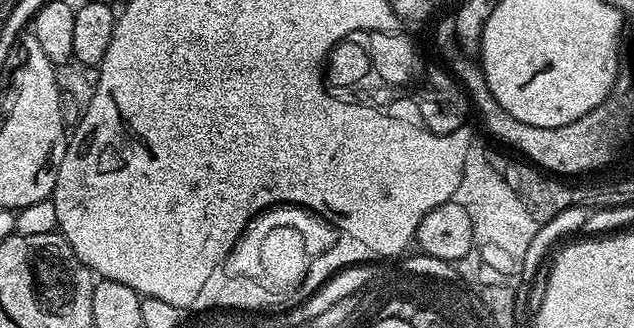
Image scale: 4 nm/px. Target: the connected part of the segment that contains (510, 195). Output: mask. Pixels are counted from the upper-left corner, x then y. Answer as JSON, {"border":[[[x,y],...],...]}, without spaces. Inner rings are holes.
{"border":[[[471,147],[467,149],[467,159],[464,161],[463,177],[452,197],[452,202],[463,205],[474,217],[477,224],[476,236],[480,246],[499,245],[511,257],[513,267],[519,271],[527,248],[535,237],[539,224],[528,211],[519,196],[509,188],[502,174],[489,163],[489,153],[486,148]]]}

